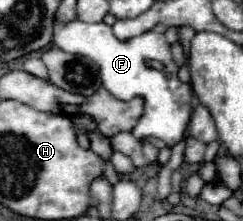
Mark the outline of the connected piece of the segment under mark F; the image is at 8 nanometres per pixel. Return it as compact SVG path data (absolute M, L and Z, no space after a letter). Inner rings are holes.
M73 19L69 23L55 21L53 23L53 45L63 49L65 53L83 55L89 57L99 65L99 75L103 81L103 87L119 101L131 101L133 97L143 97L145 111L139 123L133 127L133 135L137 139L145 137L157 137L163 139L169 147L173 147L177 141L185 137L189 115L191 115L191 97L193 91L189 83L179 81L177 77L177 63L173 61L171 47L165 39L165 35L147 31L143 35L131 37L127 41L121 41L113 35L113 29L99 21L99 23L83 23L79 19ZM149 61L163 63L163 69L149 67Z

